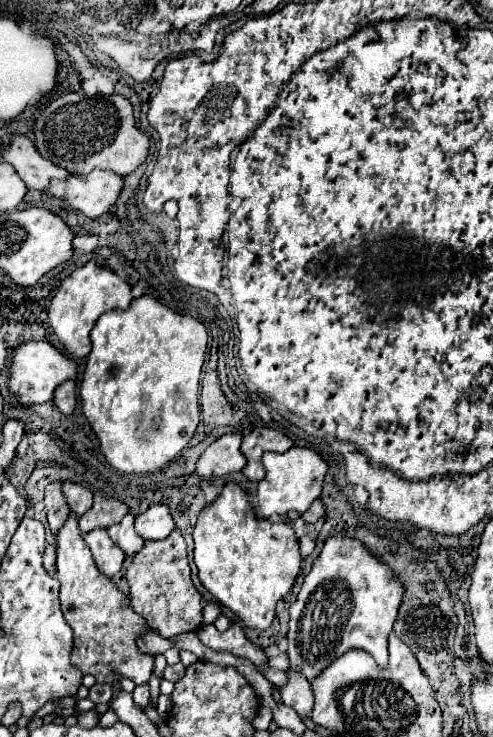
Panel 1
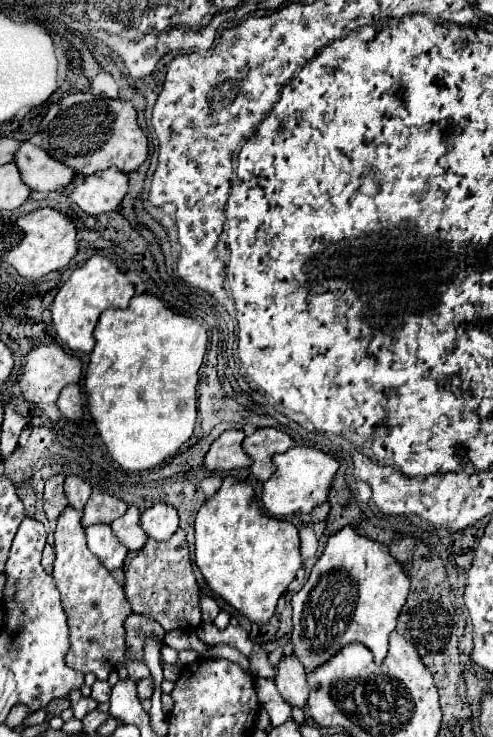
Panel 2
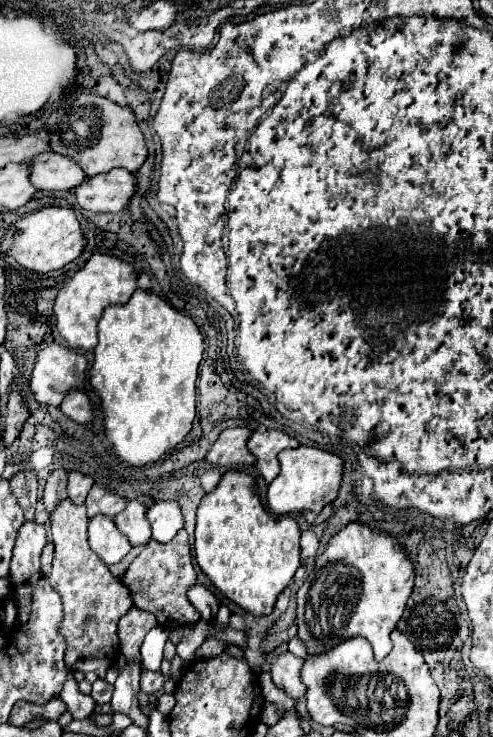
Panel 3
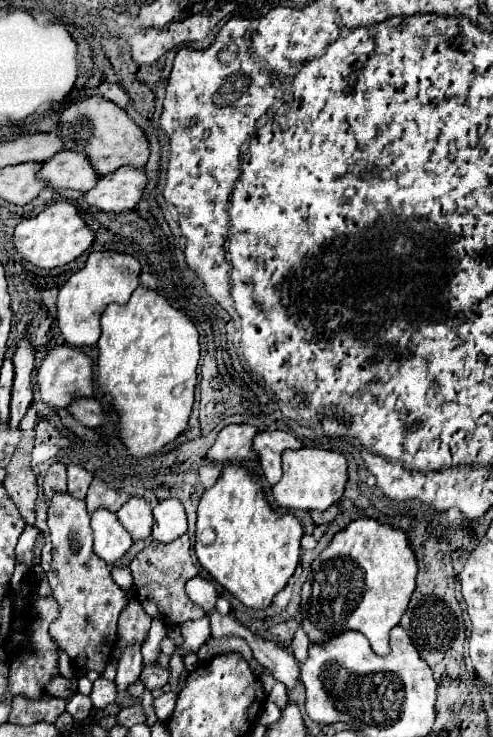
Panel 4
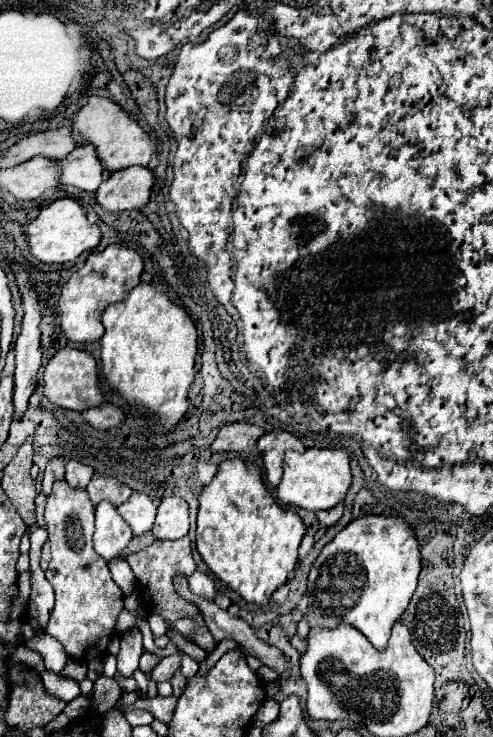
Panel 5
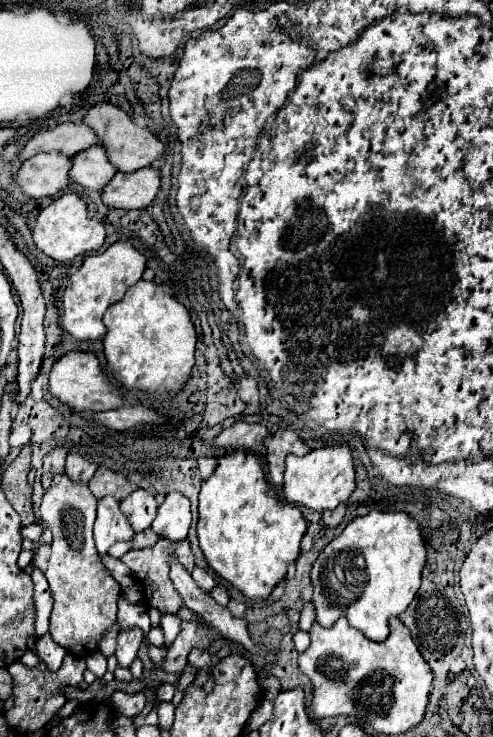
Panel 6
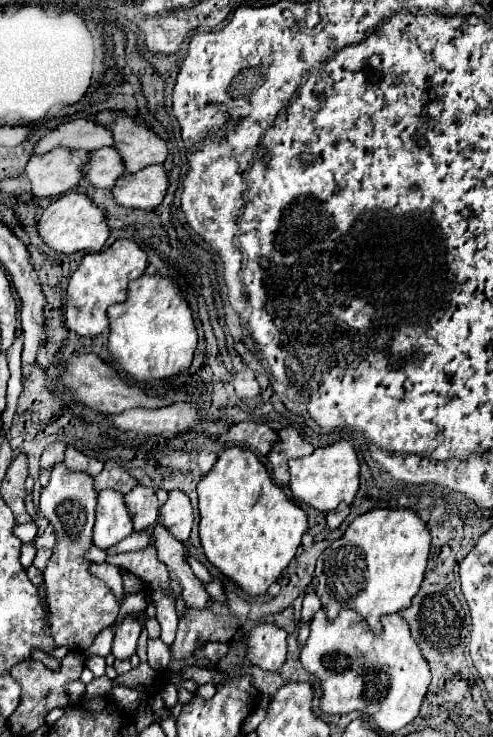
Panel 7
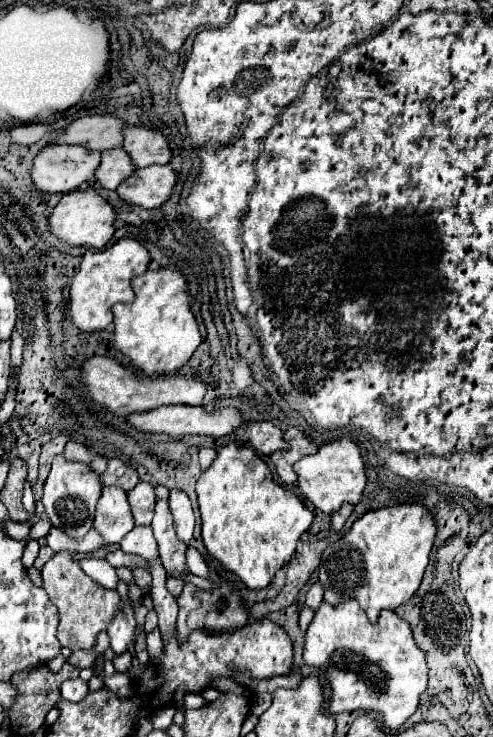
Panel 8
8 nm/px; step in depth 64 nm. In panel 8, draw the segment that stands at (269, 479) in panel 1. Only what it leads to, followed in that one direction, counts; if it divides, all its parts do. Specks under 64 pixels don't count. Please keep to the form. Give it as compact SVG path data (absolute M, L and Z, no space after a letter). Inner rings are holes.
M342 438L330 444L320 446L320 450L312 456L304 456L294 464L294 472L298 476L296 486L306 500L314 504L316 510L324 514L336 512L344 502L356 504L362 498L362 490L366 486L364 462L358 446L350 438Z

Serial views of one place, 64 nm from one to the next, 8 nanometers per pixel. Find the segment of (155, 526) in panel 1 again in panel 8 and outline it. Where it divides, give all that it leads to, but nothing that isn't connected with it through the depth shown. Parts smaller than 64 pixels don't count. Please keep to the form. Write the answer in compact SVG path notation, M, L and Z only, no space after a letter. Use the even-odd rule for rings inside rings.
M170 490L168 506L170 506L170 514L174 518L174 528L176 528L178 538L182 542L190 542L192 532L194 532L194 522L196 522L192 506L190 506L190 498L182 490Z

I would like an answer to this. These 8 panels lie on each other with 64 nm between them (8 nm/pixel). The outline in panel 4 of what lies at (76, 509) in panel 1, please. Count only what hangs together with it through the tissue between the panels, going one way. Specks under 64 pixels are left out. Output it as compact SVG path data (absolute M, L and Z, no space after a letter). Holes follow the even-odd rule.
M68 466L68 494L82 500L90 488L92 474L80 466Z

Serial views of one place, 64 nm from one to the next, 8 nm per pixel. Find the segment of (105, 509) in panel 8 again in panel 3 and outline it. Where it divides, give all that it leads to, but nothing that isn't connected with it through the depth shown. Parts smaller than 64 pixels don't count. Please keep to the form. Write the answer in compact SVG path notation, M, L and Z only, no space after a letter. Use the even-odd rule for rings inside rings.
M96 516L88 522L88 544L108 566L118 564L132 548L126 536L114 528L114 520L106 516Z

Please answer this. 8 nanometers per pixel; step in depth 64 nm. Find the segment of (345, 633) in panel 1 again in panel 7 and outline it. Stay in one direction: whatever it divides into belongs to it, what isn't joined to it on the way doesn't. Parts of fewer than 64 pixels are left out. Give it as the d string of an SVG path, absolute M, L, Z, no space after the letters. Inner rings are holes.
M374 508L358 516L344 536L334 540L316 562L316 596L322 602L326 618L334 620L342 604L348 604L368 624L368 630L380 636L382 616L408 608L420 590L428 550L430 532L412 510Z

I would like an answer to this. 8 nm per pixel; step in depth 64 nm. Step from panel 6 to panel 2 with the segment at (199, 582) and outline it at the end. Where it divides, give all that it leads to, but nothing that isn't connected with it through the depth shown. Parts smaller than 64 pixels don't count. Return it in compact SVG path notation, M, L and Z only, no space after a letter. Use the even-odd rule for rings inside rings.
M200 596L200 606L202 606L202 608L200 608L200 610L202 610L202 620L204 620L204 622L214 622L214 618L216 618L218 612L220 612L216 600L210 598L210 596Z

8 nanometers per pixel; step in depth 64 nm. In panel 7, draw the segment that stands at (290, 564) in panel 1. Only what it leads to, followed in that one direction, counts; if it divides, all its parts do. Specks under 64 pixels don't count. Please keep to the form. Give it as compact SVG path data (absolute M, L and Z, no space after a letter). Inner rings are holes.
M228 448L220 454L218 462L198 482L200 498L200 540L204 554L212 566L216 566L224 576L234 580L246 594L260 596L266 594L270 584L274 584L286 566L294 560L300 546L302 534L308 530L306 512L292 502L268 476L264 464L256 458L254 452L246 448Z

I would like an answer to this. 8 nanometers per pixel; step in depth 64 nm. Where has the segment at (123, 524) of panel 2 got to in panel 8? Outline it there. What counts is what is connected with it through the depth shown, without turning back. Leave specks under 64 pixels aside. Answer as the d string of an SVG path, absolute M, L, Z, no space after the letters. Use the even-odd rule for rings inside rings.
M138 482L130 492L128 492L128 504L132 508L134 520L138 526L148 526L154 518L154 486L146 482Z

